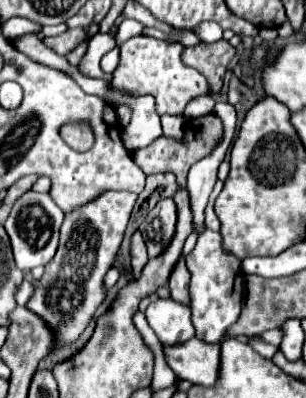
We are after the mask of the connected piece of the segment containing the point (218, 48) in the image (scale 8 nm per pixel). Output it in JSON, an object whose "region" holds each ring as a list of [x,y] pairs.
{"region":[[[221,39],[211,45],[201,43],[197,47],[187,47],[183,51],[183,63],[205,75],[213,94],[221,90],[227,66],[236,53],[235,47],[231,47],[229,41]]]}

